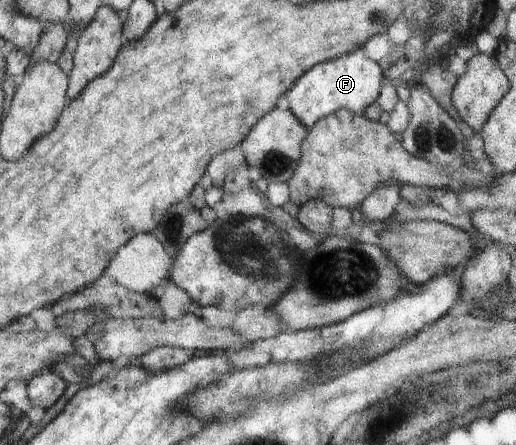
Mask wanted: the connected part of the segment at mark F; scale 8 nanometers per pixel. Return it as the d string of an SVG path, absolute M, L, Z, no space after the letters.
M360 48L340 56L340 59L318 64L316 68L308 70L308 76L304 76L304 80L300 80L292 92L288 92L289 110L308 127L340 110L350 110L358 116L365 115L366 108L378 98L382 88L382 70L378 62L364 56Z

